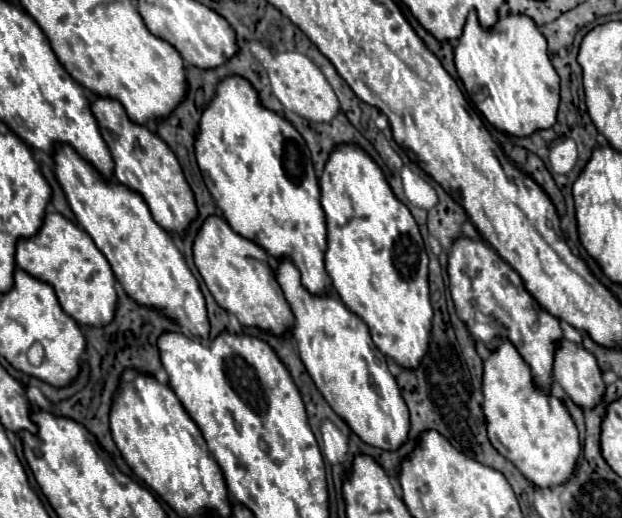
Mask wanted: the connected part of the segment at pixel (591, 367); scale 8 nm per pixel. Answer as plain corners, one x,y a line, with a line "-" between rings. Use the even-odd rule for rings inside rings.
561,340
555,354
553,376
567,396
583,410
591,410
603,400
605,382
597,360
579,344

